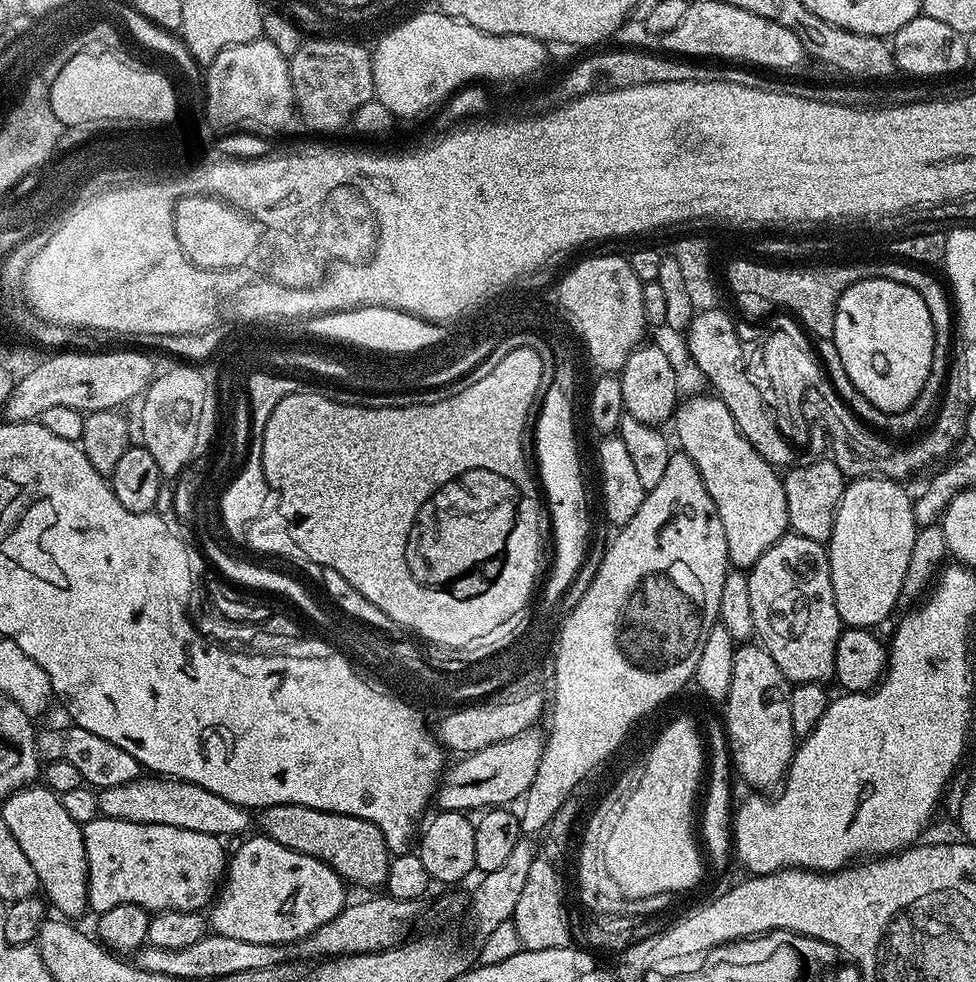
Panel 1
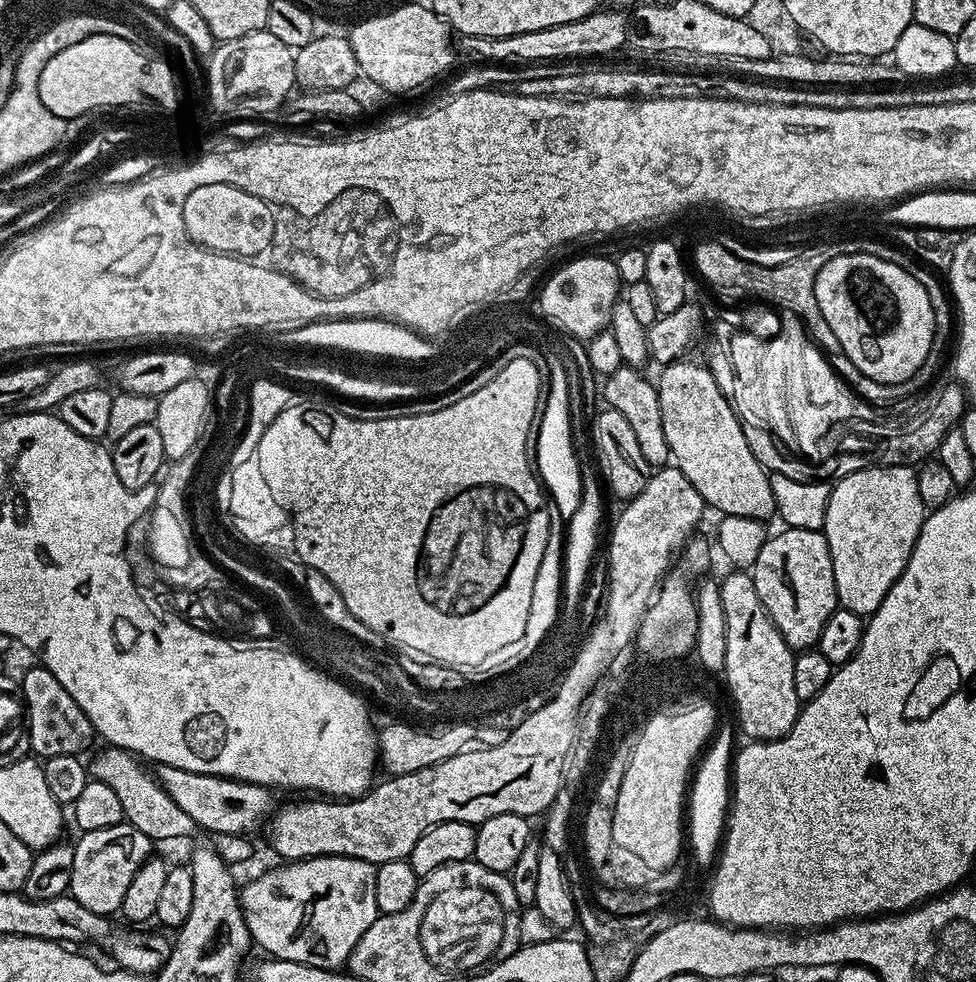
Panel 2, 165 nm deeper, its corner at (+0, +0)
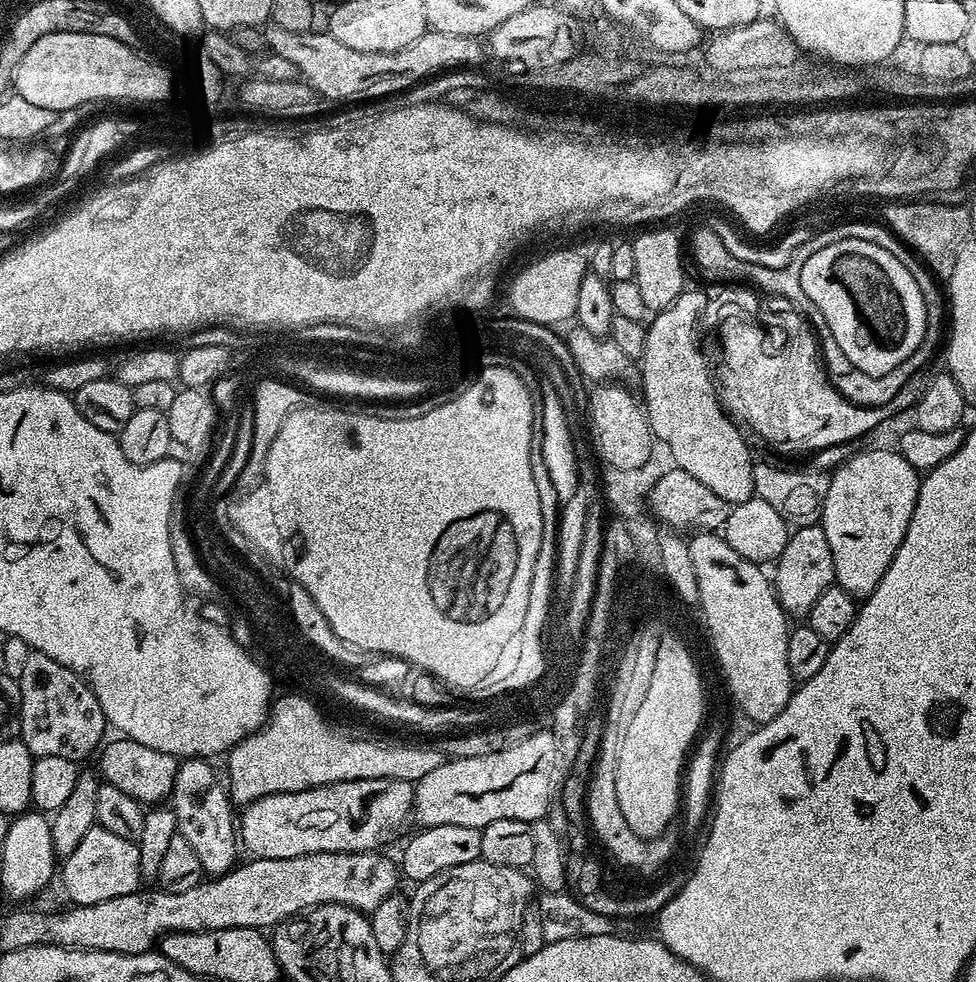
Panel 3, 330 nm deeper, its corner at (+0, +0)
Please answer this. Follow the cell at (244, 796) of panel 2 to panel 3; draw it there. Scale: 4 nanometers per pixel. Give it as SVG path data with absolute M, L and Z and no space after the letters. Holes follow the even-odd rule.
M370 778L354 782L338 782L297 792L279 792L263 796L247 805L238 816L238 840L252 851L253 857L262 860L298 858L302 854L323 852L375 852L383 849L404 828L413 815L411 780L398 778Z

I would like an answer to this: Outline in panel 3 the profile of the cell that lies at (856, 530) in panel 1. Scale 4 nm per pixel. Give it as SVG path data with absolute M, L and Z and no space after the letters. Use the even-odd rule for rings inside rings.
M891 450L857 451L828 481L822 527L834 562L835 583L857 598L867 598L882 582L882 574L906 538L920 493L921 473L899 451Z

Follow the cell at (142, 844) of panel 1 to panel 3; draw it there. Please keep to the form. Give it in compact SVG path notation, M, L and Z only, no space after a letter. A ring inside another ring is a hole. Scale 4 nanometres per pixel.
M95 826L86 832L86 836L82 838L79 845L75 847L74 852L62 860L62 872L64 868L64 892L69 896L73 905L81 904L97 904L98 902L106 902L110 898L122 898L122 894L130 894L137 891L141 887L142 877L140 874L140 846L135 840L127 840L126 838L118 838L118 834L110 834L110 830Z

